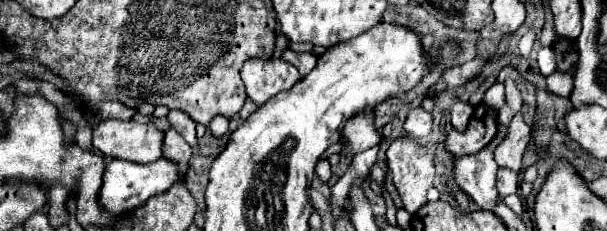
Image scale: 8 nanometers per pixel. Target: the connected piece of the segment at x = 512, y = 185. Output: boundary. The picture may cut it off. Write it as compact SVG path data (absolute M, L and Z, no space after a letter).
M500 168L498 170L498 182L496 182L498 190L500 190L500 196L506 198L508 194L516 194L518 192L518 184L520 184L520 176L512 170L506 170L506 168Z

